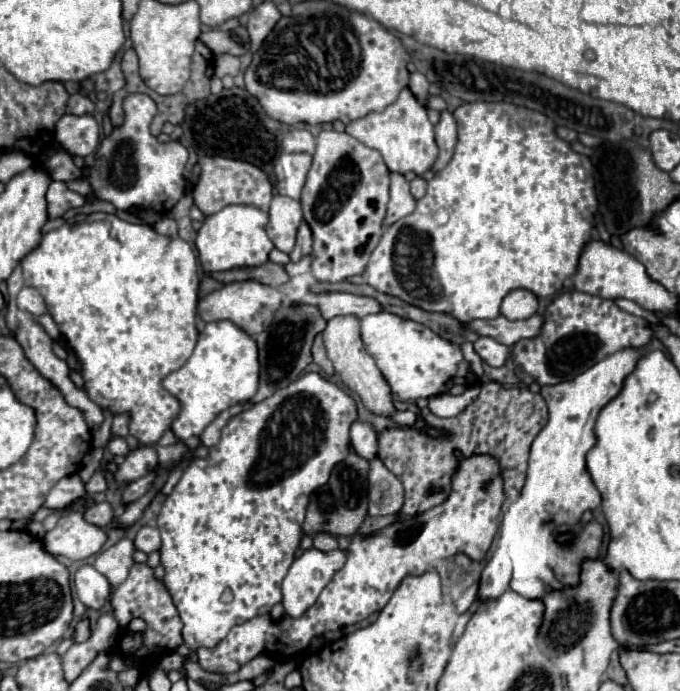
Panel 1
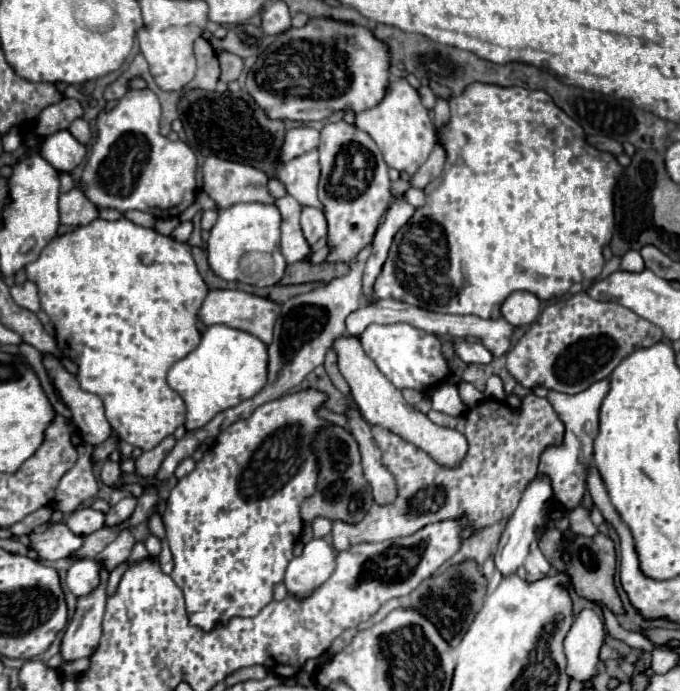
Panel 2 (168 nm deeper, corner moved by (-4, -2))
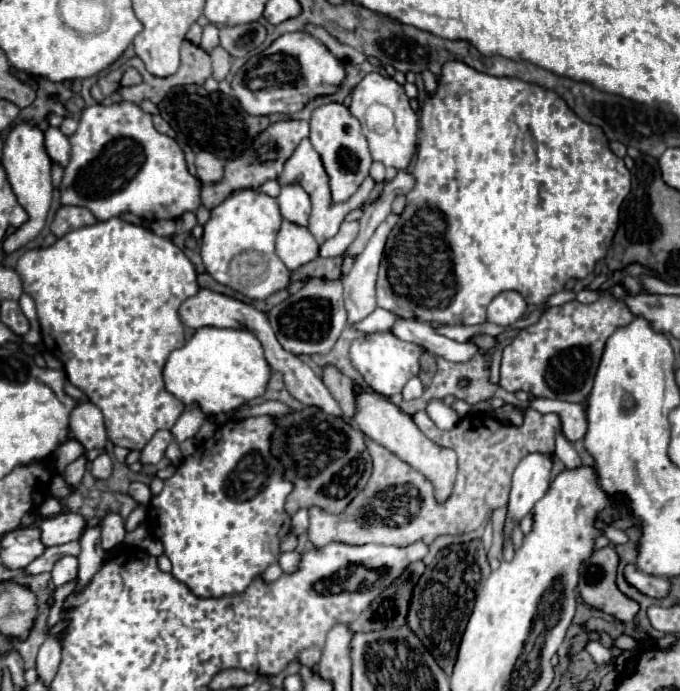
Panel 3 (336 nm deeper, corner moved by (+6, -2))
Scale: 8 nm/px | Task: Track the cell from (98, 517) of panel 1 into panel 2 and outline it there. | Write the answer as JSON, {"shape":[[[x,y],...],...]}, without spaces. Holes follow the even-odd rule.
{"shape":[[[84,507],[84,509],[76,509],[66,519],[66,525],[76,535],[90,535],[90,533],[98,531],[100,527],[104,527],[104,519],[106,519],[106,515],[102,511],[94,511],[92,507]]]}

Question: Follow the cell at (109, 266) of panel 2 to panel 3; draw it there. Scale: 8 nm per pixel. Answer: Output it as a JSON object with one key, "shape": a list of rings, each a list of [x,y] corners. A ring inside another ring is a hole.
{"shape":[[[118,217],[110,219],[110,221],[100,221],[100,223],[94,223],[90,227],[80,227],[76,231],[70,231],[68,235],[64,235],[62,239],[58,239],[54,245],[46,247],[46,249],[32,249],[32,251],[26,251],[18,265],[16,265],[16,271],[18,275],[22,277],[22,283],[24,283],[24,291],[34,299],[36,303],[36,311],[38,311],[38,321],[40,321],[40,327],[42,327],[42,343],[46,347],[48,353],[52,353],[54,357],[58,357],[62,363],[64,363],[64,369],[66,369],[66,375],[70,379],[70,383],[74,383],[76,387],[80,387],[88,397],[90,401],[102,411],[104,415],[104,423],[106,423],[106,431],[108,431],[108,439],[114,443],[114,445],[120,445],[120,447],[126,447],[130,451],[140,451],[156,431],[160,429],[172,429],[174,423],[178,421],[178,417],[182,415],[182,411],[186,409],[184,403],[180,403],[172,393],[168,393],[164,389],[164,379],[162,379],[162,367],[168,359],[168,355],[182,347],[184,345],[184,325],[178,317],[178,307],[192,295],[198,293],[198,283],[196,283],[196,269],[192,265],[192,261],[184,255],[184,251],[180,247],[176,247],[172,243],[172,239],[166,239],[166,237],[158,237],[156,233],[152,231],[146,231],[138,225],[132,225],[132,223],[126,223]]]}

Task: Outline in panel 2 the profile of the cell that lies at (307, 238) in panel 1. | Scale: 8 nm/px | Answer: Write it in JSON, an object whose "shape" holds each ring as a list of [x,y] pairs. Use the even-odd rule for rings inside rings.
{"shape":[[[302,207],[302,233],[310,245],[326,235],[326,219],[320,209]]]}

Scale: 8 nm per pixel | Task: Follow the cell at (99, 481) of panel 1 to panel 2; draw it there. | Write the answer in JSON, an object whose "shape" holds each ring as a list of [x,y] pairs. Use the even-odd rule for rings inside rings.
{"shape":[[[106,461],[104,467],[102,467],[102,473],[100,473],[100,479],[104,485],[114,485],[120,477],[120,467],[118,463],[112,463],[112,461]]]}

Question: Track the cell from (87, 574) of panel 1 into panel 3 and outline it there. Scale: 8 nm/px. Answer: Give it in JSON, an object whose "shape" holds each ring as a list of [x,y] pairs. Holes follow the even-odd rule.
{"shape":[[[66,555],[66,557],[60,557],[56,563],[54,563],[54,569],[52,569],[52,581],[56,587],[68,583],[70,579],[74,579],[78,575],[78,559],[72,557],[72,555]]]}

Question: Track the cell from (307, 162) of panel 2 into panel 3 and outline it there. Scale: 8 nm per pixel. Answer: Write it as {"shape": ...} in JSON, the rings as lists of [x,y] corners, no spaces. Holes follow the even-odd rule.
{"shape":[[[302,139],[302,141],[300,141],[300,145],[298,145],[296,151],[292,153],[292,157],[284,163],[284,171],[282,171],[282,175],[280,175],[278,181],[280,181],[280,183],[298,183],[298,185],[302,185],[304,191],[310,195],[310,199],[312,199],[312,213],[310,213],[308,229],[310,229],[310,233],[314,235],[314,239],[316,239],[318,243],[324,243],[326,239],[334,237],[334,235],[338,233],[338,229],[340,229],[344,217],[346,217],[350,211],[358,209],[358,207],[366,201],[366,197],[370,195],[370,191],[372,191],[374,185],[376,185],[374,179],[368,177],[368,179],[364,179],[364,183],[358,187],[358,191],[356,191],[348,201],[344,201],[344,203],[334,203],[334,201],[332,201],[330,183],[328,183],[328,175],[326,175],[326,171],[324,171],[324,165],[320,163],[320,155],[316,155],[316,151],[314,151],[310,139]]]}

